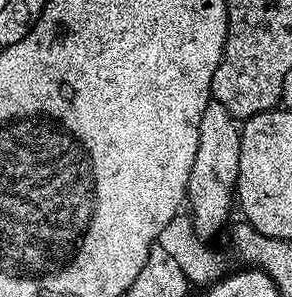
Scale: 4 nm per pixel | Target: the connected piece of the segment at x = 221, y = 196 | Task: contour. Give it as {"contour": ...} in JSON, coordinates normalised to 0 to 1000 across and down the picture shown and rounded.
{"contour":[[[733,337],[709,347],[702,377],[688,391],[688,431],[682,434],[682,468],[675,471],[675,525],[661,525],[661,566],[647,593],[640,663],[634,670],[637,690],[644,697],[654,690],[647,724],[668,751],[675,785],[705,808],[729,805],[733,788],[760,768],[764,744],[777,734],[777,704],[798,694],[798,657],[808,650],[818,609],[822,434],[822,414],[760,350],[743,350]]]}

